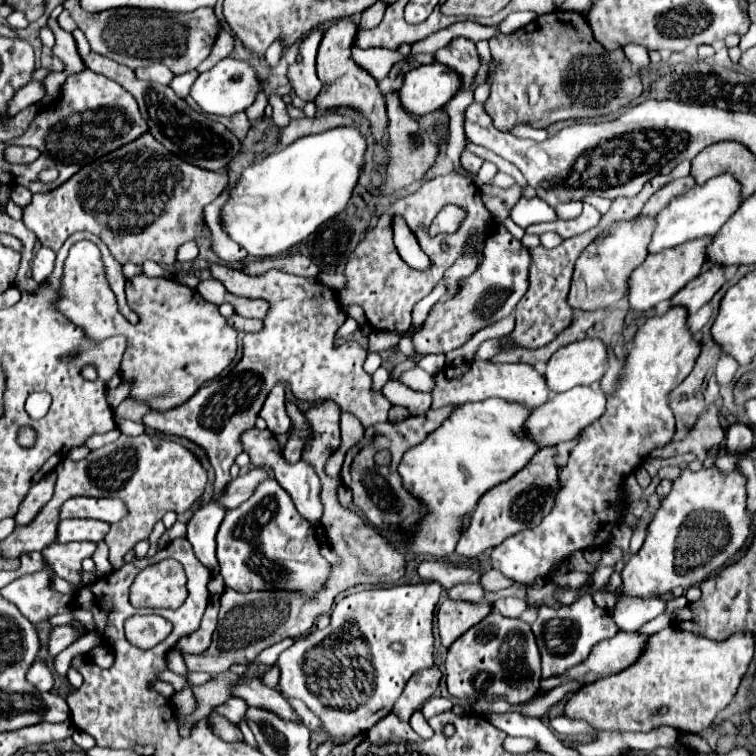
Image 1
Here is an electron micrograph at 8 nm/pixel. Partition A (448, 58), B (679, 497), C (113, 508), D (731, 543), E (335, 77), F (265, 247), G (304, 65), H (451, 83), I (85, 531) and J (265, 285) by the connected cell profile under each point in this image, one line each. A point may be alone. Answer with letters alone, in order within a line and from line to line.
A
B D
C
E
F
G
H
I
J

